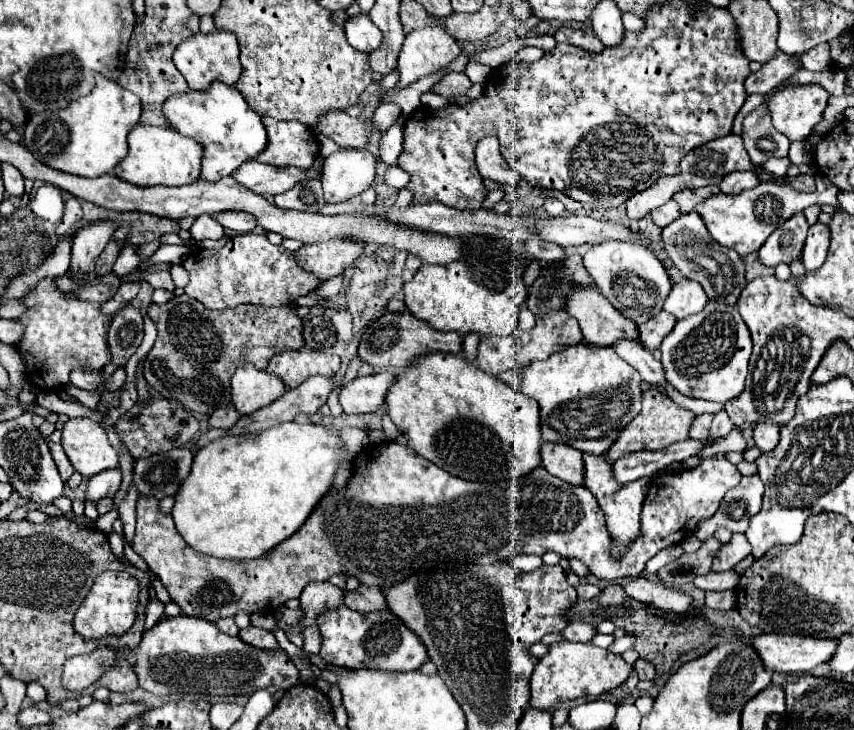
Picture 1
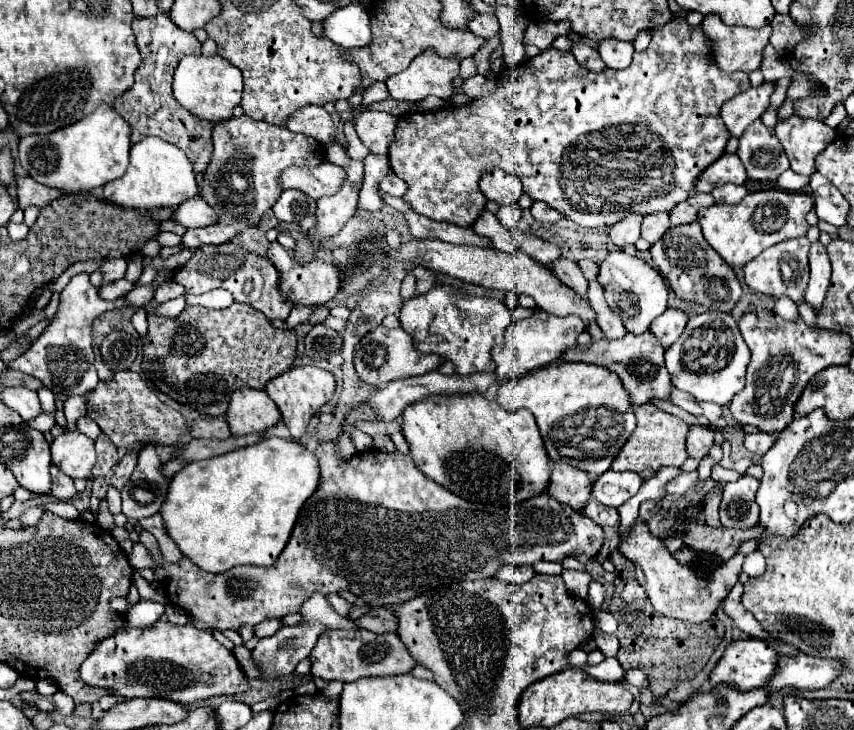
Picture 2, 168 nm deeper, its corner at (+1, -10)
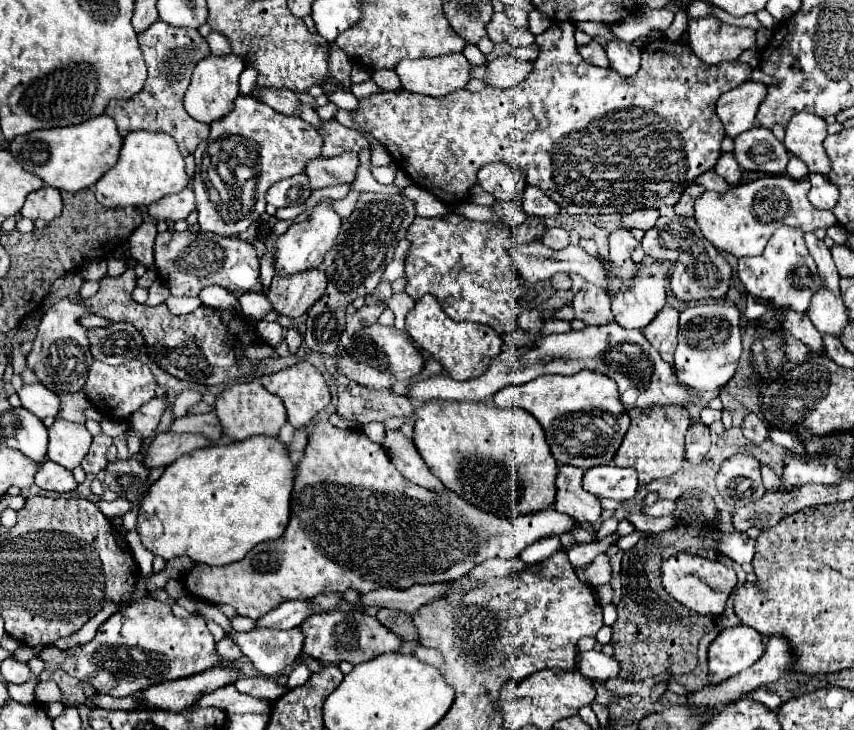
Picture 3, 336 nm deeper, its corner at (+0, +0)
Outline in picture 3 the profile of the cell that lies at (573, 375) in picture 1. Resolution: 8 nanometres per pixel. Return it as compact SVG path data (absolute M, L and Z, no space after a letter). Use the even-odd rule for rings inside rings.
M583 370L573 376L543 376L523 386L505 386L493 396L497 408L521 408L537 418L557 462L577 468L609 464L629 428L629 414L619 402L617 386L599 372Z

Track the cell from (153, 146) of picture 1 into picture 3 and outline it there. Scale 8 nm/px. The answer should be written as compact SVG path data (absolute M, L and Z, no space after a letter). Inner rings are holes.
M129 132L123 138L117 164L97 180L95 196L107 208L119 206L149 206L163 196L177 194L187 188L189 178L185 174L185 162L177 142L163 132Z

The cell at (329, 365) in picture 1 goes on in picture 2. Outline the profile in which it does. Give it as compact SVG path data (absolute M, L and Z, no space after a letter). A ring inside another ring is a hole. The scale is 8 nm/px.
M294 366L294 368L286 370L284 374L272 378L266 384L266 392L276 402L278 410L284 418L284 424L288 426L294 440L302 438L312 414L316 414L320 410L320 406L324 406L332 398L334 388L336 388L334 374L324 370L324 368L318 368L318 366Z

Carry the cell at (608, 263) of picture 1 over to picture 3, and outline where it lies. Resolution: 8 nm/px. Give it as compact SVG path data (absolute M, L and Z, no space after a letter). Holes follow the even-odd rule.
M667 262L641 264L641 272L633 286L625 286L613 298L615 322L629 330L643 330L665 306Z

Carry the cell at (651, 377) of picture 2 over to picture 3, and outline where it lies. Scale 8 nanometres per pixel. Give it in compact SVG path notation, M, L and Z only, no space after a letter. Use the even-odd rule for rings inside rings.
M617 322L607 326L587 326L583 330L571 330L567 334L549 334L517 350L503 350L497 358L493 358L487 372L479 378L471 378L465 382L455 382L447 374L427 378L423 382L413 384L409 398L413 400L457 400L457 402L481 402L493 396L497 390L509 384L527 384L543 374L565 374L573 376L575 372L591 370L599 374L607 374L615 380L619 390L621 404L631 408L651 408L651 406L683 406L697 402L697 396L687 390L687 386L679 386L671 364L663 362L659 352L647 342L647 338L639 330L625 330Z

